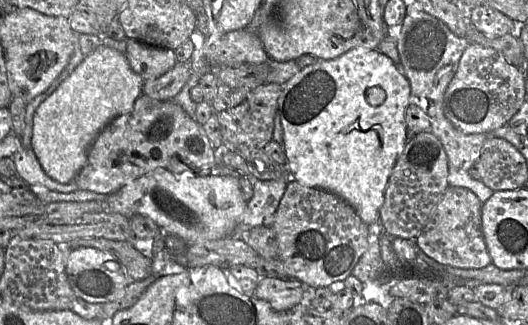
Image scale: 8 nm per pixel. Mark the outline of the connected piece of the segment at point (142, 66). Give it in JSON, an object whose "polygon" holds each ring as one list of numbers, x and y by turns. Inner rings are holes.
{"polygon":[[133,38,126,39,126,57,132,70,144,81,162,76,177,63,174,50,150,46]]}

